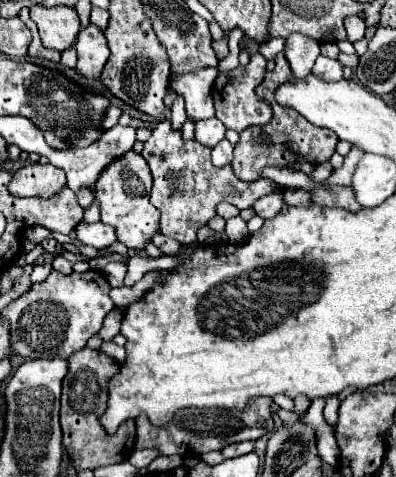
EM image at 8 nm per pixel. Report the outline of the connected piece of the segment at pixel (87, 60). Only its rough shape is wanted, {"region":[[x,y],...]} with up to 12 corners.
{"region":[[87,25],[77,35],[75,67],[99,79],[109,59],[103,31]]}

